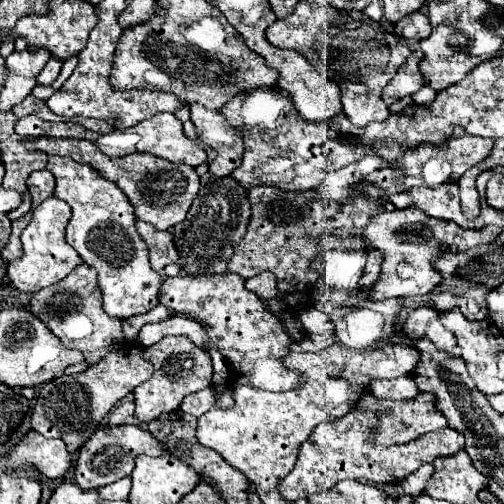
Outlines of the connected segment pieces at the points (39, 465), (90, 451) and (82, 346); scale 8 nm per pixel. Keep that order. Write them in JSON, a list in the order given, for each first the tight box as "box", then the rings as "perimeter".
[{"box":[7,430,71,478],"perimeter":[[[31,430],[7,454],[7,470],[23,466],[37,468],[45,478],[61,478],[71,466],[71,454],[59,438],[45,438]]]},{"box":[75,426,165,490],"perimeter":[[[103,426],[79,450],[79,458],[75,464],[75,482],[83,490],[113,484],[133,472],[137,454],[147,454],[157,458],[163,452],[165,452],[163,444],[157,438],[153,438],[147,430],[141,430],[137,426]]]},{"box":[29,264,123,366],"perimeter":[[[79,264],[61,282],[51,284],[49,288],[41,288],[37,294],[33,294],[29,308],[41,322],[47,324],[47,328],[67,348],[75,348],[75,350],[83,352],[89,366],[99,362],[113,346],[119,346],[123,342],[121,320],[111,318],[109,314],[103,312],[101,290],[97,286],[97,274],[87,264]]]}]

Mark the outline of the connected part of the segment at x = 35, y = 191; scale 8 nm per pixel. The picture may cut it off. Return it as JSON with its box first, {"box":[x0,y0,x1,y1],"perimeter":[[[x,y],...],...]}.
{"box":[27,170,55,204],"perimeter":[[[41,170],[41,172],[33,172],[27,180],[27,188],[31,192],[33,204],[41,204],[45,198],[53,196],[53,188],[55,188],[55,176],[51,176],[49,170]]]}

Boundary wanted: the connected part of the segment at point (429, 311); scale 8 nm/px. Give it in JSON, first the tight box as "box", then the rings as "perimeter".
{"box":[404,307,457,352],"perimeter":[[[421,307],[410,313],[404,324],[404,335],[410,340],[427,336],[437,348],[445,352],[453,352],[457,346],[455,336],[441,326],[439,312],[430,307]]]}

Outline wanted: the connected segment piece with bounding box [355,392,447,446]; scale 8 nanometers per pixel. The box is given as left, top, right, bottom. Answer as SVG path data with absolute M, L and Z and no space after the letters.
M367 392L355 408L361 410L361 412L371 412L371 414L379 416L381 422L379 422L379 428L375 432L375 438L377 438L379 444L385 444L385 446L405 444L409 440L415 440L415 438L427 434L427 432L441 430L441 428L447 426L447 420L443 418L443 414L435 406L435 396L427 394L427 392L421 392L417 398L407 400L407 402L383 402L383 400L379 402L375 396L371 396Z

